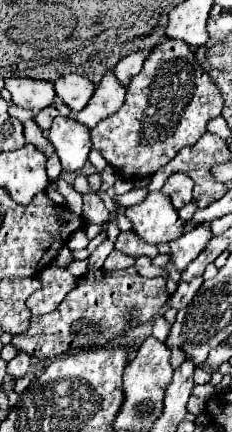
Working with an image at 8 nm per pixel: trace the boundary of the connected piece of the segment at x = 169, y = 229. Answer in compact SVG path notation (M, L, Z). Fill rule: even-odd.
M150 192L144 202L126 208L126 218L132 222L132 232L148 244L166 244L184 232L184 222L162 192Z

